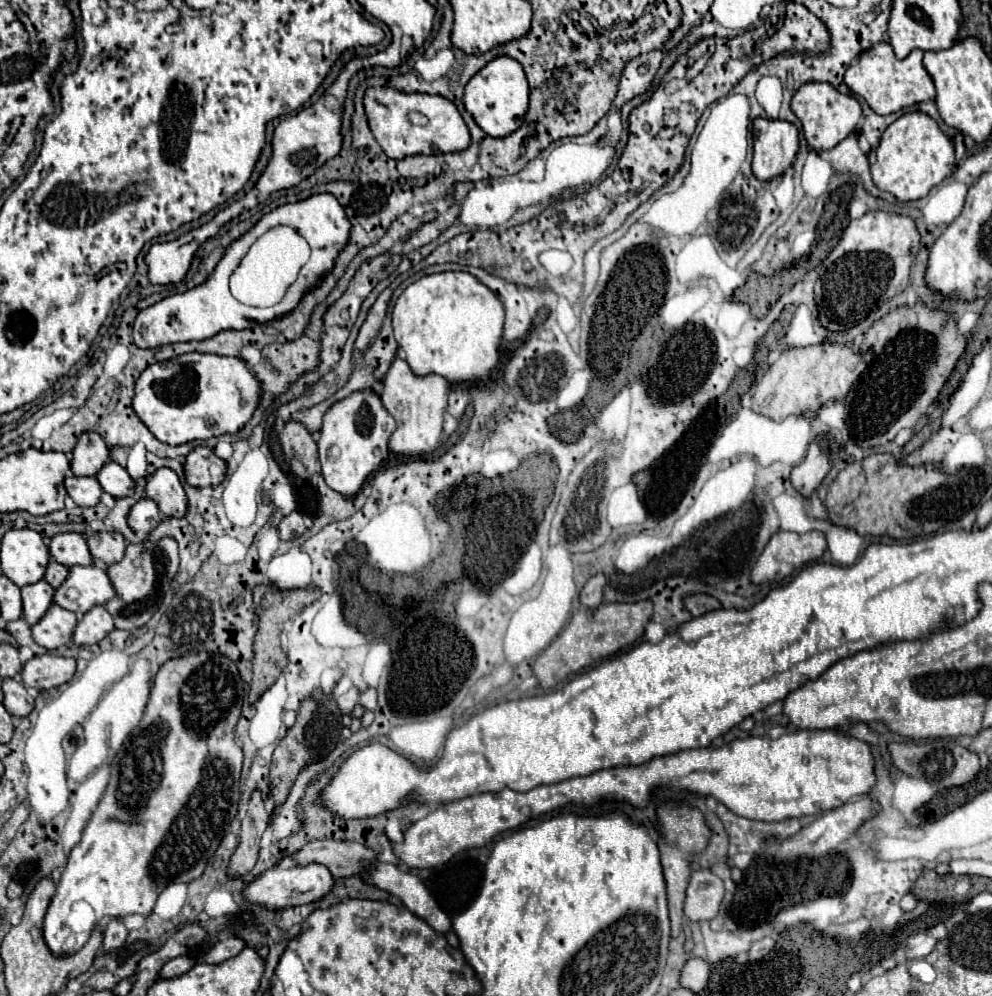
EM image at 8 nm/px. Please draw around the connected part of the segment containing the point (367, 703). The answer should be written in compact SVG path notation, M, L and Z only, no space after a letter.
M367 688L367 690L361 694L359 704L363 704L365 710L375 710L375 706L377 706L377 690L375 690L375 688Z

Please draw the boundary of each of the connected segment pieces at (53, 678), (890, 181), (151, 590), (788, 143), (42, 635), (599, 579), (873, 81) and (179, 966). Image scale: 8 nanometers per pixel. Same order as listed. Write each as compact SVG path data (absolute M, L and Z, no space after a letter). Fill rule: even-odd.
M43 654L33 656L29 662L23 664L21 680L25 686L49 690L63 682L69 682L73 674L75 674L75 658Z
M919 110L905 112L881 136L877 160L871 166L871 176L877 188L891 192L899 200L919 200L929 194L933 186L943 182L955 170L955 148L951 138L939 124Z
M161 538L157 542L139 542L139 544L127 544L127 552L121 562L115 562L107 568L107 576L117 592L111 602L105 604L105 610L113 616L115 628L133 630L143 626L159 608L161 596L165 594L167 582L171 584L173 576L179 568L179 556L177 556L177 542L175 538Z
M755 118L753 146L753 174L759 180L771 180L793 164L799 150L799 132L787 120Z
M53 604L47 610L47 614L37 624L31 626L31 634L39 646L47 650L55 650L57 646L71 642L75 624L77 624L77 616L73 612Z
M595 574L581 590L579 594L579 600L583 606L587 608L597 608L601 602L603 602L603 588L607 584L607 578L605 574Z
M879 42L869 50L865 50L859 56L857 64L847 68L843 82L849 86L853 94L863 96L877 114L899 112L915 102L935 98L935 84L931 82L931 76L927 74L921 60L923 60L923 50L913 50L907 58L899 60L895 58L895 52L889 42Z
M179 956L179 958L169 960L169 962L163 966L163 970L161 970L159 976L161 976L161 978L173 978L173 976L179 976L179 974L191 970L193 966L195 966L195 960L193 960L193 958L189 958L189 956Z

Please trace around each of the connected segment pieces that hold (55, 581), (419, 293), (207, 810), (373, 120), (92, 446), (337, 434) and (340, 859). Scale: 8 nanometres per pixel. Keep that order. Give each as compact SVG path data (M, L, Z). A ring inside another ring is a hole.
M53 558L49 560L47 572L45 572L45 580L47 580L53 588L59 588L59 586L63 584L63 580L67 578L67 574L69 574L69 568L67 568L67 566L63 566L63 564L55 562Z
M449 270L419 278L403 290L393 308L395 340L399 342L401 356L409 362L411 370L419 376L435 372L453 384L485 380L497 368L503 320L505 310L499 298L495 298L495 294L491 294L491 290L487 290L487 286L483 286L483 282L479 282L473 274L461 270Z
M219 652L187 654L187 656L171 658L161 666L161 670L155 676L145 714L143 714L141 722L137 724L137 728L127 738L123 750L113 760L111 780L107 784L107 790L105 790L103 798L101 798L101 802L97 804L97 808L93 810L87 826L83 828L79 844L71 850L67 866L65 866L65 870L61 874L59 884L57 884L57 892L55 892L51 904L49 904L45 924L43 924L43 938L45 938L45 942L47 942L47 946L51 948L53 954L63 956L63 954L77 952L97 927L98 922L95 921L103 920L103 918L123 918L127 914L147 916L153 910L153 904L155 904L159 892L167 884L171 884L171 882L191 882L191 880L195 880L195 878L199 878L203 874L207 860L213 856L213 852L217 850L221 838L225 836L227 824L237 816L237 802L239 802L239 792L241 792L239 790L239 776L241 776L243 754L241 754L241 748L233 742L233 732L235 732L235 724L237 724L237 720L241 716L241 704L243 704L243 682L241 682L239 670L237 670L233 660L229 660L227 656L223 656Z
M379 86L379 88L367 88L367 92L363 96L363 104L365 104L369 128L389 158L399 160L399 158L405 158L411 154L457 152L457 150L465 150L469 146L471 136L469 136L467 124L463 122L457 106L443 96L419 94L419 92L407 94L407 92L389 88L389 86ZM411 110L419 110L421 114L425 114L429 118L429 122L425 126L413 126L407 120L407 112L411 112Z
M83 432L73 450L71 472L75 476L95 476L107 460L109 448L105 452L103 438L99 438L99 434L93 432Z
M357 390L343 400L337 400L323 416L321 438L319 438L319 462L323 478L329 488L337 490L343 496L355 496L363 482L379 470L383 460L389 454L387 442L397 422L387 414L379 394Z
M317 840L303 846L303 850L297 850L291 858L295 858L299 866L313 862L323 864L331 870L333 878L345 878L361 874L363 862L375 862L375 852L357 842Z

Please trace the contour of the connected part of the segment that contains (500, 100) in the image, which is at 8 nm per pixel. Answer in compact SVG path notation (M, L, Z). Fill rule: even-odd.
M499 56L493 58L479 74L475 74L467 86L465 86L465 96L463 96L467 112L475 118L475 122L495 138L507 136L513 130L517 130L523 122L523 116L529 106L529 86L527 78L523 74L523 68L517 60Z

